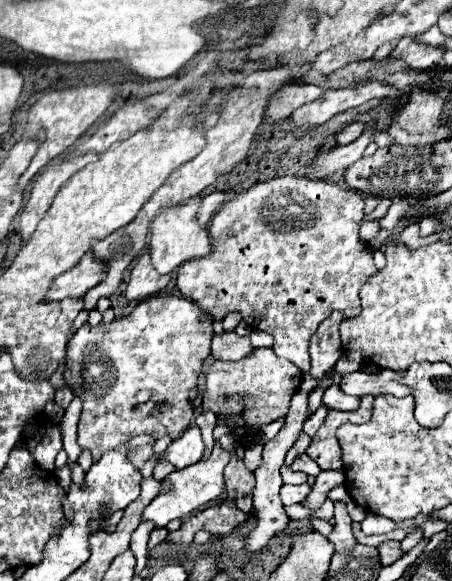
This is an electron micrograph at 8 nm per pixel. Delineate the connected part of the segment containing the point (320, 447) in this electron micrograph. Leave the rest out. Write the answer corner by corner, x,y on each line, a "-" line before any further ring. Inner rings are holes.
367,395
361,398
360,406
353,412
337,412
331,410
325,424
317,432
317,436
311,440
311,446
307,448
309,458
313,458
321,470
343,470
341,462
341,448
335,438
335,432
341,424
364,424
373,414
373,398

